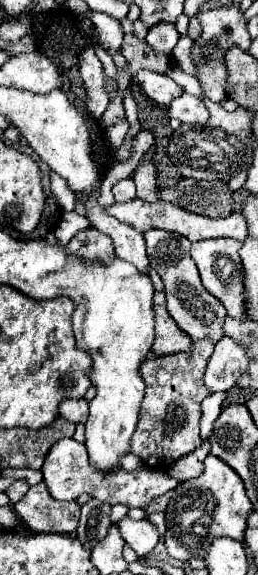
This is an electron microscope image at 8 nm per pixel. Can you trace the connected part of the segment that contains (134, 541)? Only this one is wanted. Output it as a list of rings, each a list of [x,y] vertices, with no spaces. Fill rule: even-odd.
[[[124,516],[122,520],[116,522],[122,538],[126,544],[130,544],[138,556],[148,556],[150,550],[158,544],[158,530],[150,520],[132,520]]]

